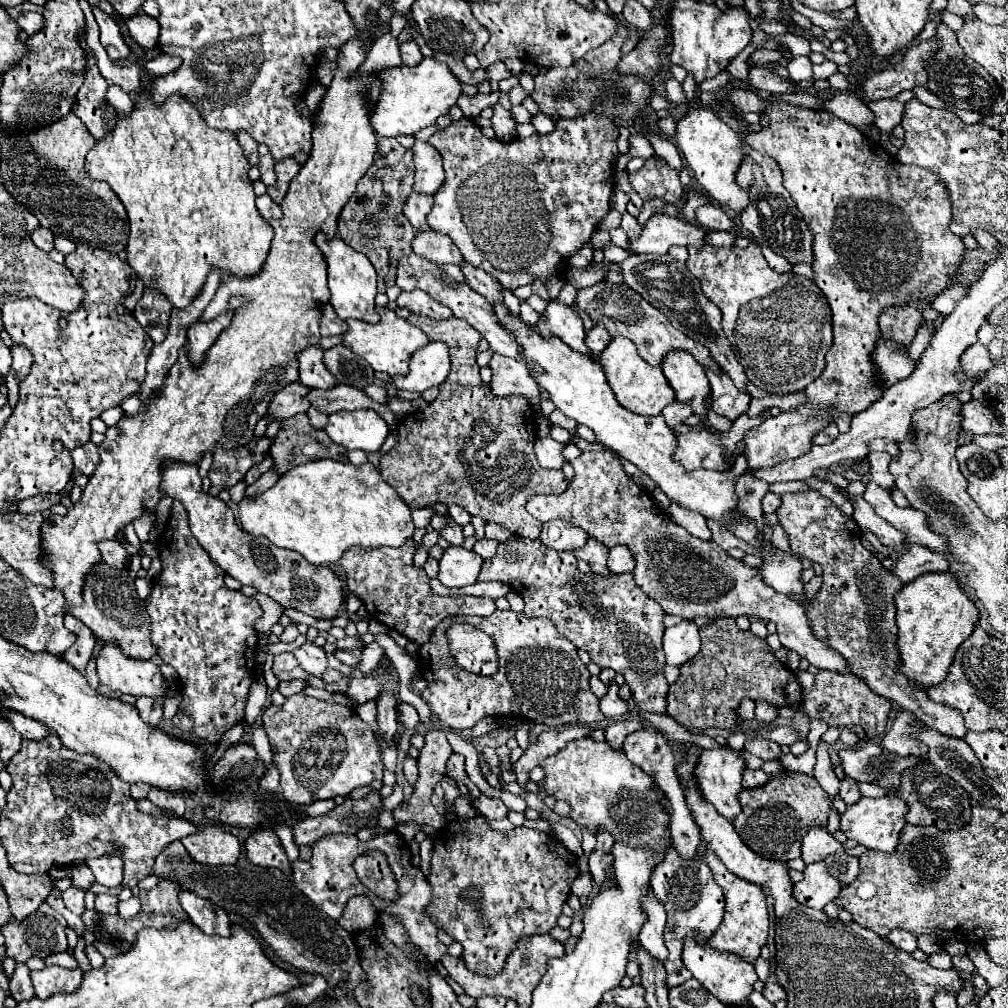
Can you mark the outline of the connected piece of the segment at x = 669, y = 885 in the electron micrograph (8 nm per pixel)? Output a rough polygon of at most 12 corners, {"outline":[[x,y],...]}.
{"outline":[[703,860],[667,862],[651,890],[667,912],[667,986],[691,978],[689,932],[705,942],[723,920],[723,890]]}

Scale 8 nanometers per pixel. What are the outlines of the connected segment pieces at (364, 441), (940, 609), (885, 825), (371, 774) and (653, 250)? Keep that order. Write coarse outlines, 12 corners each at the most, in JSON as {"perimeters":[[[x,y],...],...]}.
{"perimeters":[[[369,408],[337,412],[325,426],[347,450],[375,452],[387,422]],[[949,572],[895,596],[903,674],[945,680],[979,608]],[[897,796],[861,798],[841,832],[865,848],[893,852],[907,806]],[[295,694],[263,728],[289,804],[383,778],[369,724]],[[653,214],[627,254],[667,254],[701,246],[705,230]]]}

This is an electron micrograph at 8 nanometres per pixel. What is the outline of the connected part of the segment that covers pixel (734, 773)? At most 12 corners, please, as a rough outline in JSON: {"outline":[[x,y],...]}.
{"outline":[[731,748],[703,750],[697,790],[723,818],[741,812],[745,762]]}

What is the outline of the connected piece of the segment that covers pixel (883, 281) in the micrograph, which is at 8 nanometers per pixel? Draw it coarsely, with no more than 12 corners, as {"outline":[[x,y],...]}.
{"outline":[[769,104],[833,346],[809,406],[743,436],[751,470],[883,396],[879,312],[963,256],[943,182],[825,110]]}

